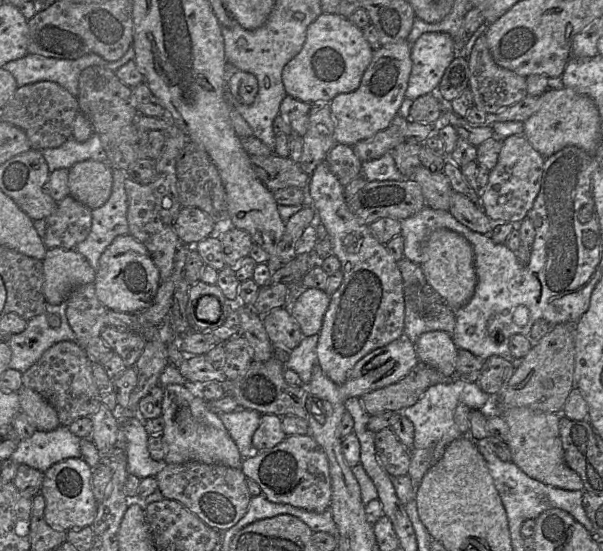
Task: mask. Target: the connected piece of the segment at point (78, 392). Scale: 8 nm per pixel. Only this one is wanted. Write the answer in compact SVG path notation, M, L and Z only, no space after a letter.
M61 341L47 349L41 358L22 375L22 385L39 393L57 412L61 426L94 415L101 407L99 390L94 381L92 362L75 341Z

